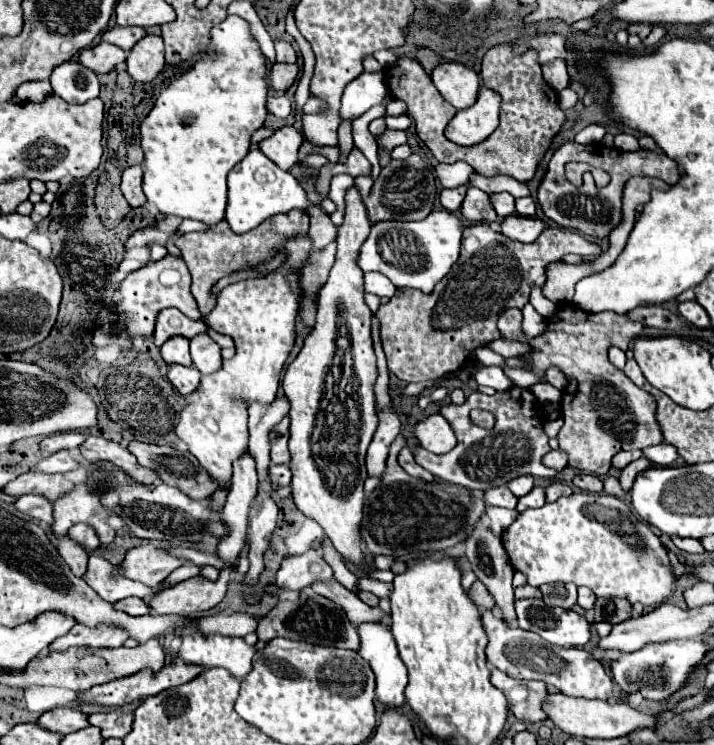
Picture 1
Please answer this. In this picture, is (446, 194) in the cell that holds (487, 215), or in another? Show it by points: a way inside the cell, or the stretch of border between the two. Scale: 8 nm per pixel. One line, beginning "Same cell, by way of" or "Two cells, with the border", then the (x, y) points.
Two cells, with the border (458, 213), (458, 210), (461, 208), (462, 202), (464, 201), (468, 186)

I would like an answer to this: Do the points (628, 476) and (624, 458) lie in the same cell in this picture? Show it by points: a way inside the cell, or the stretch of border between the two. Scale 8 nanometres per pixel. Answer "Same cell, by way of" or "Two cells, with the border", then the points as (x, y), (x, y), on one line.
Two cells, with the border (622, 470), (625, 467), (628, 467), (633, 461), (636, 461), (637, 459), (640, 459), (643, 456)

